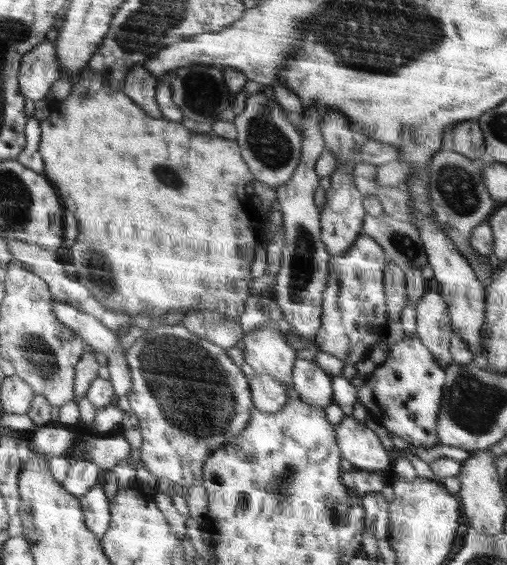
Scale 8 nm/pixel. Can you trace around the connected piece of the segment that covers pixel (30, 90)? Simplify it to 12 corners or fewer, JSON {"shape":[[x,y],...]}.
{"shape":[[54,39],[22,59],[18,85],[33,102],[60,78]]}

